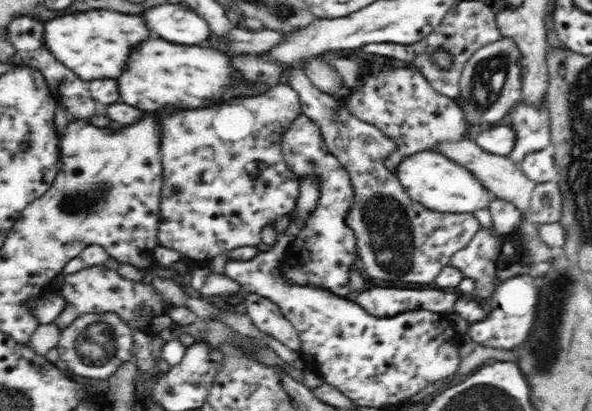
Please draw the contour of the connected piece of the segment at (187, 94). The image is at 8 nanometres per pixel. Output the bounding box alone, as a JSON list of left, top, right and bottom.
[118,37,268,112]

